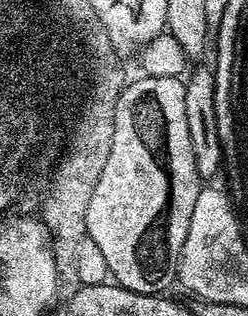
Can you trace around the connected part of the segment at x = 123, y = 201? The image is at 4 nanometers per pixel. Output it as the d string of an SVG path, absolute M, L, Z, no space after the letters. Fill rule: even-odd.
M142 74L142 79L126 82L121 91L119 101L115 105L115 137L111 137L111 153L107 157L107 165L99 176L99 185L91 193L91 201L87 201L87 217L85 218L85 235L88 242L99 245L103 257L109 266L112 282L118 287L126 287L140 295L161 295L169 286L174 286L177 277L179 257L183 253L183 241L187 241L187 229L191 225L191 213L195 209L195 201L199 197L203 180L195 169L195 153L191 149L191 133L187 130L187 112L185 105L184 82L175 76L151 76Z

